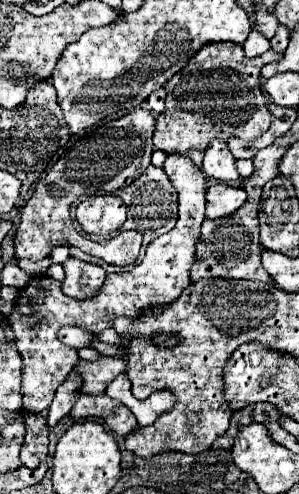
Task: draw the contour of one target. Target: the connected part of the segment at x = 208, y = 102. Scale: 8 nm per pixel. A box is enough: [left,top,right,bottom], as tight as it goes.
[153,44,281,168]

